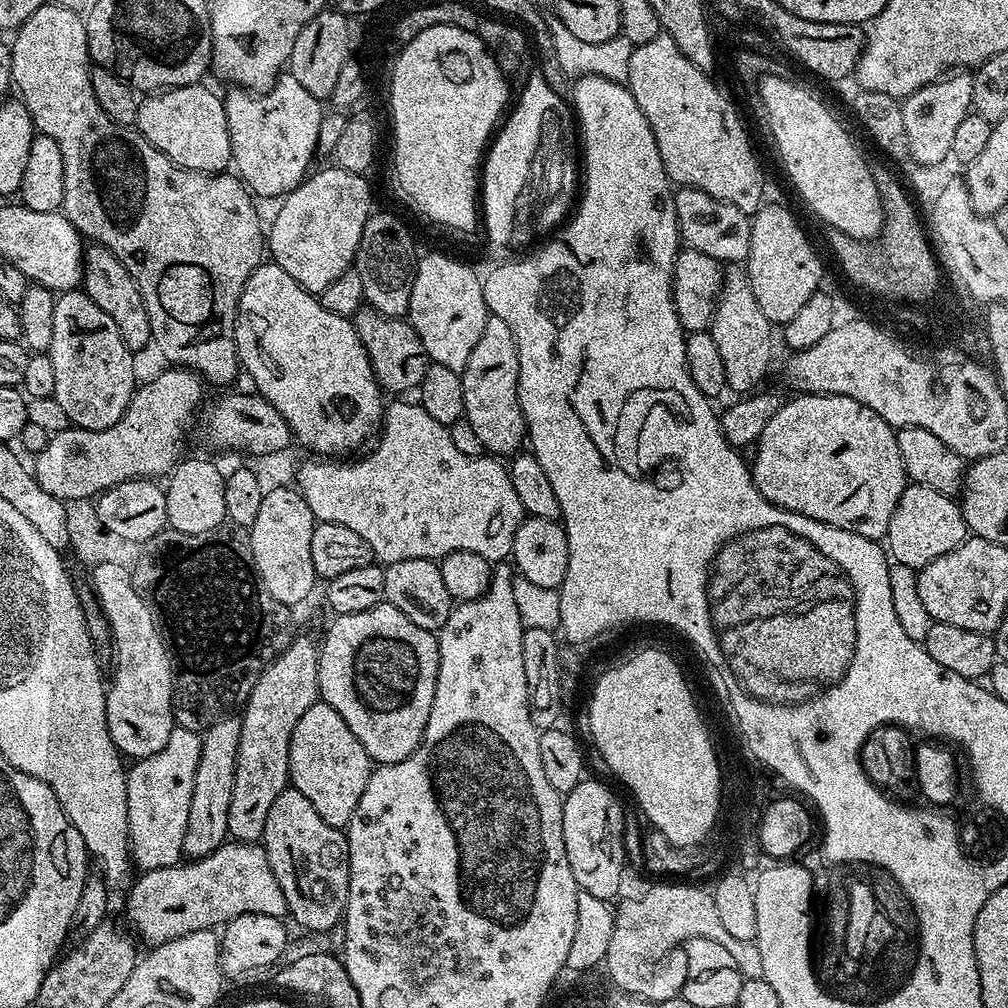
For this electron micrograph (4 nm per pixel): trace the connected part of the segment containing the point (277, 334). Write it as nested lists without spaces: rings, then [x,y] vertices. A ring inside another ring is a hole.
[[[262,262],[250,274],[236,311],[236,352],[240,355],[241,369],[245,373],[248,371],[256,387],[253,389],[286,418],[293,437],[312,451],[309,453],[332,458],[337,455],[335,452],[346,451],[352,440],[364,444],[377,439],[384,419],[386,396],[376,381],[376,371],[372,369],[366,346],[362,346],[362,338],[358,338],[349,317],[330,314],[330,310],[322,306],[319,295],[298,286],[282,266]],[[336,408],[340,408],[341,416],[336,416]]]

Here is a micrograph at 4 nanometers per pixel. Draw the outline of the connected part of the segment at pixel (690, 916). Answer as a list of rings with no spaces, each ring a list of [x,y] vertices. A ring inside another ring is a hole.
[[[656,882],[649,892],[642,893],[637,900],[628,900],[620,909],[615,909],[615,935],[610,949],[611,959],[616,959],[615,987],[651,1001],[656,1006],[674,998],[678,994],[678,984],[677,981],[675,984],[668,980],[668,972],[664,969],[668,955],[694,938],[707,936],[730,950],[745,980],[761,979],[764,975],[762,954],[758,954],[755,942],[733,938],[722,927],[714,910],[714,898],[707,887],[695,888],[692,884],[680,883],[684,882]]]

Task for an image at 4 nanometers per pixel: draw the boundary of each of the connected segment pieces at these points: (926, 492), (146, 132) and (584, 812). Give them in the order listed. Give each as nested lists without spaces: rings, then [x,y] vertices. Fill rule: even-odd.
[[[909,483],[902,498],[898,498],[898,506],[890,518],[886,548],[895,563],[919,570],[934,562],[934,558],[950,554],[950,550],[957,548],[969,535],[964,513],[953,497],[930,490],[930,486]]]
[[[203,83],[187,84],[145,95],[138,103],[134,127],[179,168],[220,174],[232,164],[226,110],[223,99],[204,87]]]
[[[585,778],[578,786],[574,786],[574,790],[563,797],[563,802],[562,842],[566,842],[566,859],[570,861],[576,887],[600,900],[612,902],[624,880],[624,808],[606,785],[591,778]]]

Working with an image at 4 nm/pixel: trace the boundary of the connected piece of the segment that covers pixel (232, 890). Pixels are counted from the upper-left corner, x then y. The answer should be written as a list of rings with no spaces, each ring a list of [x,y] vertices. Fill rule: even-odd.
[[[226,842],[220,848],[214,849],[209,856],[192,858],[187,862],[170,865],[168,868],[145,871],[133,879],[126,899],[128,920],[136,927],[135,935],[141,941],[144,939],[148,946],[165,944],[174,938],[198,930],[219,929],[242,914],[266,914],[270,918],[288,916],[286,894],[282,894],[282,886],[278,884],[278,878],[274,878],[274,870],[270,870],[270,862],[263,847],[256,842]]]

